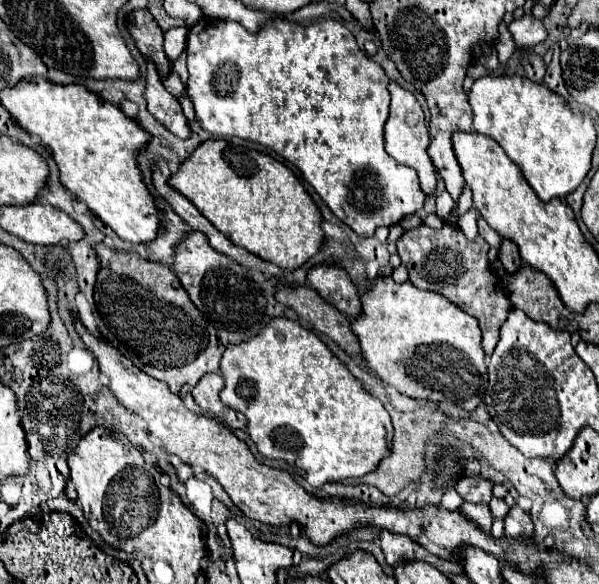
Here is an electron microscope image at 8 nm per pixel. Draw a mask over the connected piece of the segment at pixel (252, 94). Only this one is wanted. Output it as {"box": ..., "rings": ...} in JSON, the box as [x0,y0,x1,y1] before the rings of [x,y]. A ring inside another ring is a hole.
{"box":[187,17,425,237],"rings":[[[203,17],[199,23],[195,23],[189,29],[187,69],[189,69],[187,95],[191,97],[191,101],[195,105],[197,121],[199,121],[203,131],[207,131],[211,135],[235,135],[235,137],[255,141],[263,147],[273,149],[277,155],[281,155],[283,159],[293,163],[303,173],[303,179],[317,191],[317,195],[325,201],[325,205],[333,211],[333,215],[341,223],[351,227],[359,237],[373,237],[377,227],[397,225],[405,215],[417,213],[423,207],[425,195],[421,195],[417,173],[413,169],[397,163],[383,149],[383,125],[385,125],[385,119],[389,117],[389,91],[387,91],[389,77],[373,59],[369,59],[359,49],[355,37],[351,35],[351,31],[343,23],[339,23],[335,19],[321,19],[321,21],[315,21],[311,25],[299,25],[299,23],[289,23],[287,19],[279,19],[279,21],[269,21],[265,25],[265,31],[259,31],[257,35],[253,35],[253,33],[245,31],[245,27],[241,27],[239,23],[225,23],[225,21]]]}

